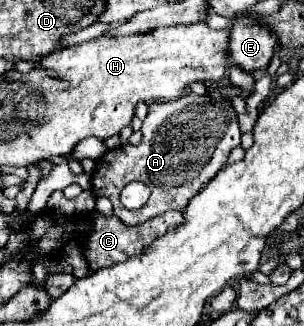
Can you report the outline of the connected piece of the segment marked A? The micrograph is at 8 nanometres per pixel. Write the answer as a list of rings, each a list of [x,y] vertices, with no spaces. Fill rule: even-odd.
[[[186,94],[174,102],[152,102],[142,122],[142,142],[138,146],[118,146],[98,158],[92,190],[112,202],[114,216],[126,226],[138,226],[166,210],[182,212],[190,198],[226,166],[230,150],[238,144],[238,116],[228,98],[214,100],[210,96]],[[132,180],[140,180],[152,190],[152,196],[140,210],[126,210],[120,202],[122,188]]]

